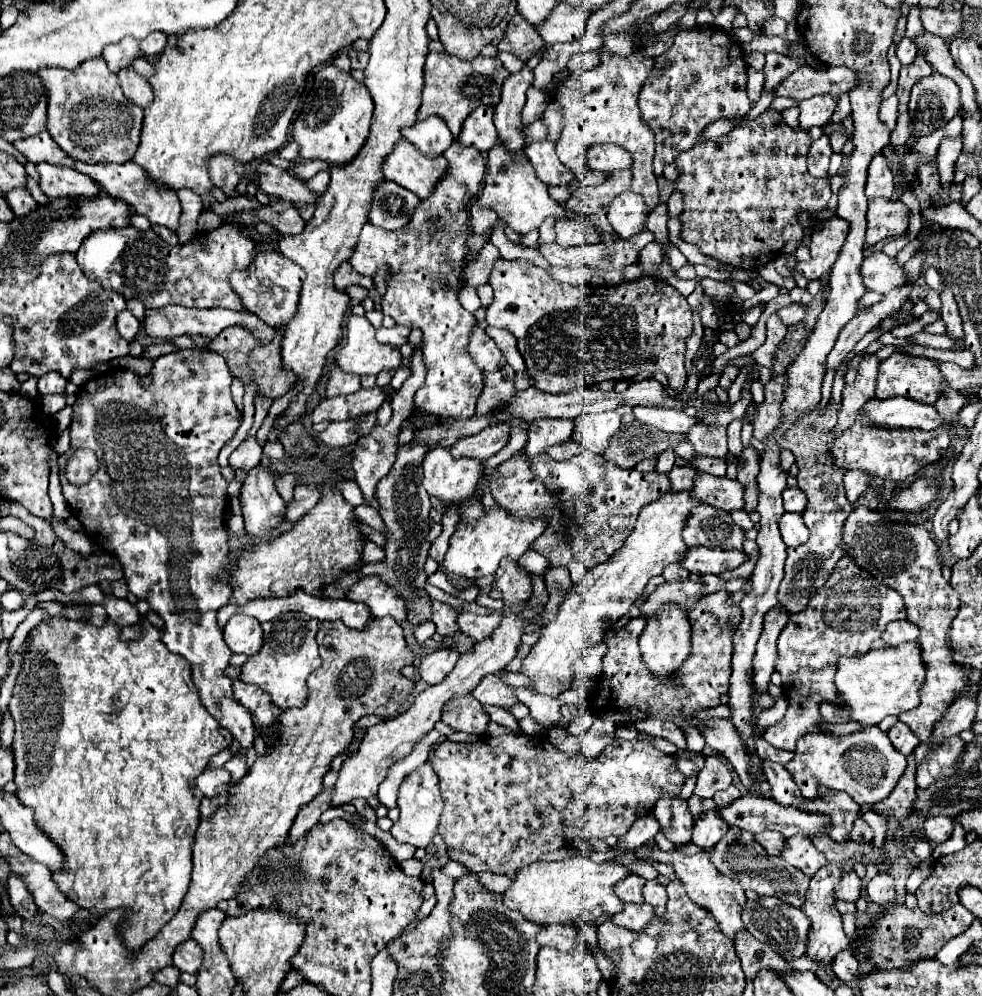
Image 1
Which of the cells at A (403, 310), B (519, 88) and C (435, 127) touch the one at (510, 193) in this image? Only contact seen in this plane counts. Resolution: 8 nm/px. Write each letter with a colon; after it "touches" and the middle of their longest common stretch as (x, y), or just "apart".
A: touches (482, 177)
B: touches (509, 148)
C: apart

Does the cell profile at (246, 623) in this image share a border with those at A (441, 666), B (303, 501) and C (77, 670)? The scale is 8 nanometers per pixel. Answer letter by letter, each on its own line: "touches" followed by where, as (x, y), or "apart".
A: apart
B: apart
C: apart

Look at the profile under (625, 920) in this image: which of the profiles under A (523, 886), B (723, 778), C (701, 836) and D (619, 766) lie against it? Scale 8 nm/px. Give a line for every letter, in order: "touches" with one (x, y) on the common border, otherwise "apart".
A: touches (619, 910)
B: apart
C: apart
D: apart

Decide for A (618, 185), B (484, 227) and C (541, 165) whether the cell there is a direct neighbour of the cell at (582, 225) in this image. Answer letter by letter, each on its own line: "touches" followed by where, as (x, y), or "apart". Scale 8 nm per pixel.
A: touches (595, 226)
B: apart
C: apart

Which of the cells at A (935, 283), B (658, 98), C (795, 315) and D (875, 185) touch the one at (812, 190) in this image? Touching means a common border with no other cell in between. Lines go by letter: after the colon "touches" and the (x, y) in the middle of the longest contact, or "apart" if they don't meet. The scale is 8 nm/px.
A: apart
B: touches (684, 151)
C: apart
D: apart

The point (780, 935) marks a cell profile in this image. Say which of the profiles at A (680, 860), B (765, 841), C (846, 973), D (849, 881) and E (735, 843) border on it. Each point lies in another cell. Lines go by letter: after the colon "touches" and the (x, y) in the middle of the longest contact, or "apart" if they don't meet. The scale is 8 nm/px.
A: touches (740, 914)
B: apart
C: apart
D: apart
E: touches (781, 901)

